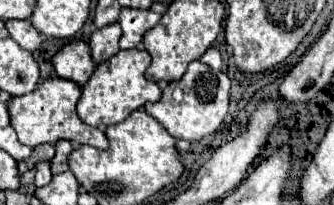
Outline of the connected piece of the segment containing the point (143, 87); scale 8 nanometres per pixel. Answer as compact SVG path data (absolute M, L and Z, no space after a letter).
M121 49L111 61L95 67L91 79L81 87L81 97L77 103L79 117L91 127L107 127L123 121L131 111L143 107L149 101L159 101L161 89L155 81L145 77L145 69L151 63L151 55L145 49Z

